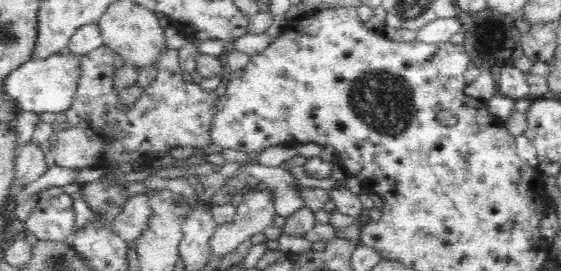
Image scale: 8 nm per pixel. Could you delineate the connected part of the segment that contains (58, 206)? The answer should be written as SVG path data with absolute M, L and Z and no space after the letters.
M68 193L55 198L42 199L33 215L25 220L25 229L39 241L69 242L74 235L76 211L74 199Z

